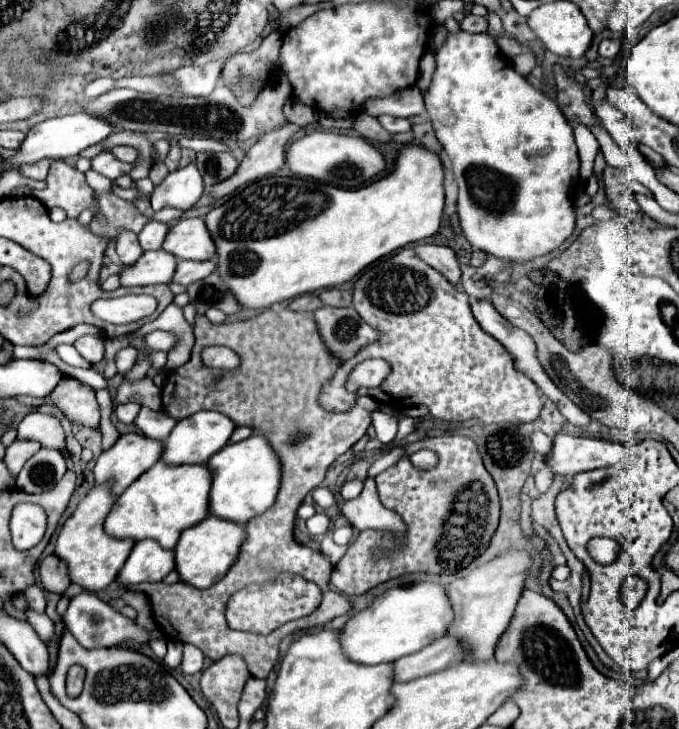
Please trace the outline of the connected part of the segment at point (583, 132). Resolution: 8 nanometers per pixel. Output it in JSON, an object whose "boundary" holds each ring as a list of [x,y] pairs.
{"boundary":[[[572,124],[572,128],[574,128],[578,152],[580,152],[580,178],[582,178],[582,182],[586,182],[592,176],[592,164],[600,150],[600,144],[586,126]]]}

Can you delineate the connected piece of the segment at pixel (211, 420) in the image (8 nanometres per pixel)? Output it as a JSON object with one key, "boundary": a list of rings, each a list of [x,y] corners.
{"boundary":[[[200,410],[184,420],[180,420],[170,436],[162,442],[162,456],[160,460],[164,464],[170,464],[170,466],[180,466],[180,464],[204,464],[212,454],[216,454],[230,438],[232,430],[236,426],[232,424],[230,418],[226,418],[224,414],[220,412],[208,412],[208,410]]]}

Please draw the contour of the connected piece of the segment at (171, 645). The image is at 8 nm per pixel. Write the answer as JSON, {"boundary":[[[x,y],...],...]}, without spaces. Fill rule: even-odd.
{"boundary":[[[168,640],[168,654],[164,658],[164,666],[168,670],[176,670],[182,662],[182,644],[178,640]]]}

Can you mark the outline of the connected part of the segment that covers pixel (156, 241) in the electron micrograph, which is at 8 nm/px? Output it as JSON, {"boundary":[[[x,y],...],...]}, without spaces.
{"boundary":[[[148,222],[142,232],[138,234],[138,242],[142,246],[142,250],[158,250],[164,242],[164,236],[168,232],[168,224],[164,222]]]}

